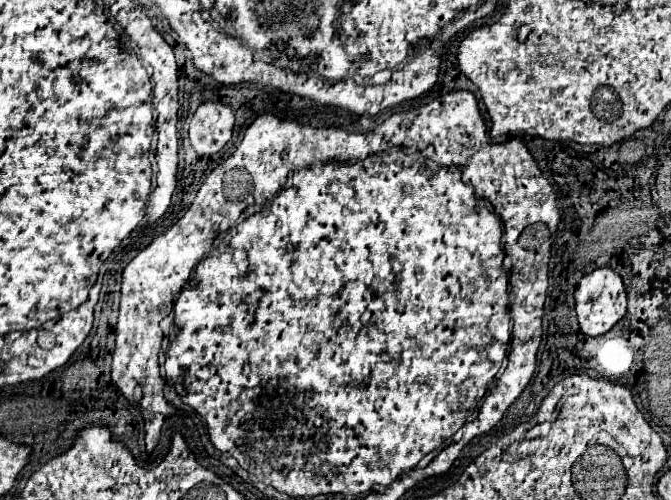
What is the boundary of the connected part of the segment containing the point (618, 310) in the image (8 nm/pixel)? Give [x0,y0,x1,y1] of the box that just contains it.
[575,267,627,335]

